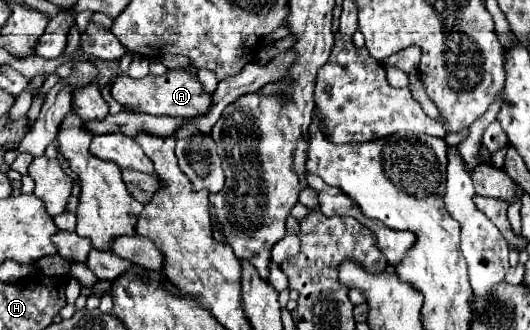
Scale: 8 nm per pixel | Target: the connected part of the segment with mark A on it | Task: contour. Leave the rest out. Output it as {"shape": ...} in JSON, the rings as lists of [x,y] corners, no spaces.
{"shape":[[[174,69],[166,71],[160,77],[146,75],[144,79],[132,79],[128,75],[118,77],[116,83],[112,85],[112,97],[124,105],[132,107],[134,111],[148,113],[148,115],[170,115],[170,117],[180,117],[180,119],[196,119],[208,113],[212,107],[212,93],[206,93],[204,87],[200,85],[196,75],[190,75],[184,69]]]}

